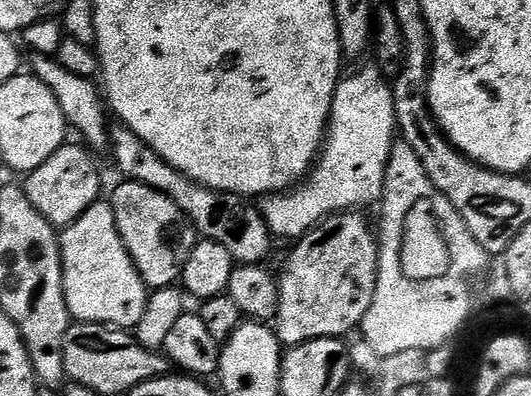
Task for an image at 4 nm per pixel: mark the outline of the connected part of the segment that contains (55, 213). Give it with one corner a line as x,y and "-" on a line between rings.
63,145
40,167
36,167
25,178
24,188
28,199
32,199
32,207
44,215
55,227
71,225
88,207
92,207
99,200
102,181
98,178
98,169
89,152
82,145

